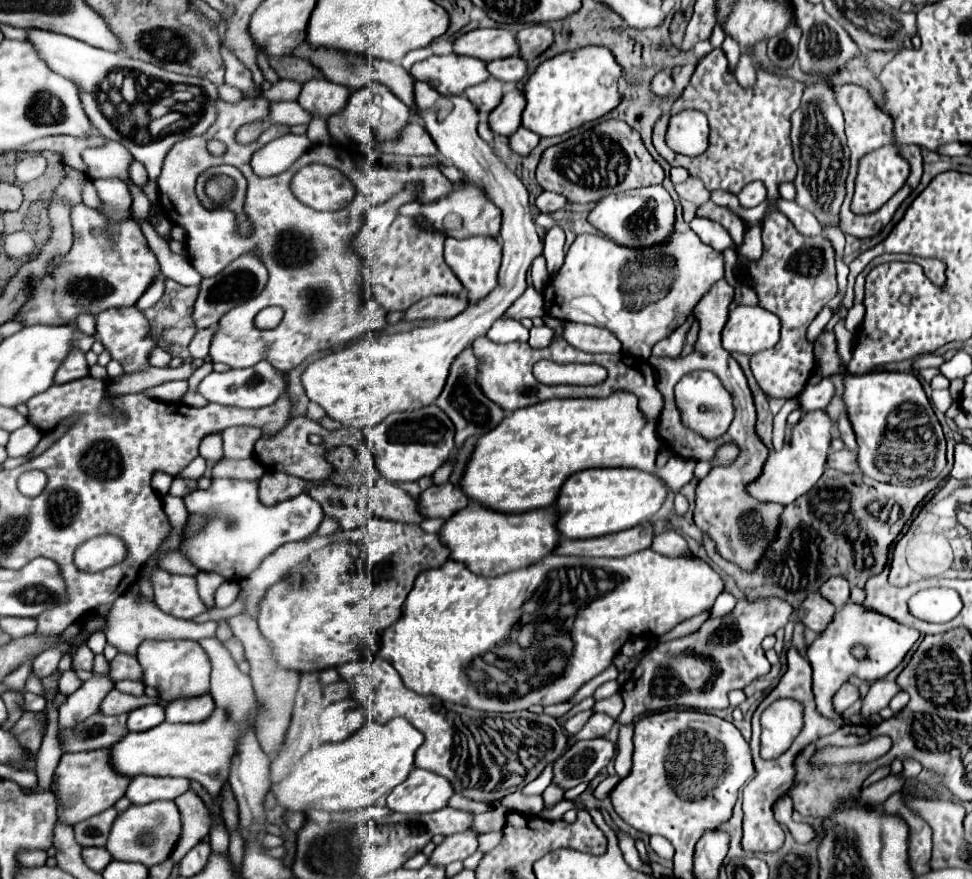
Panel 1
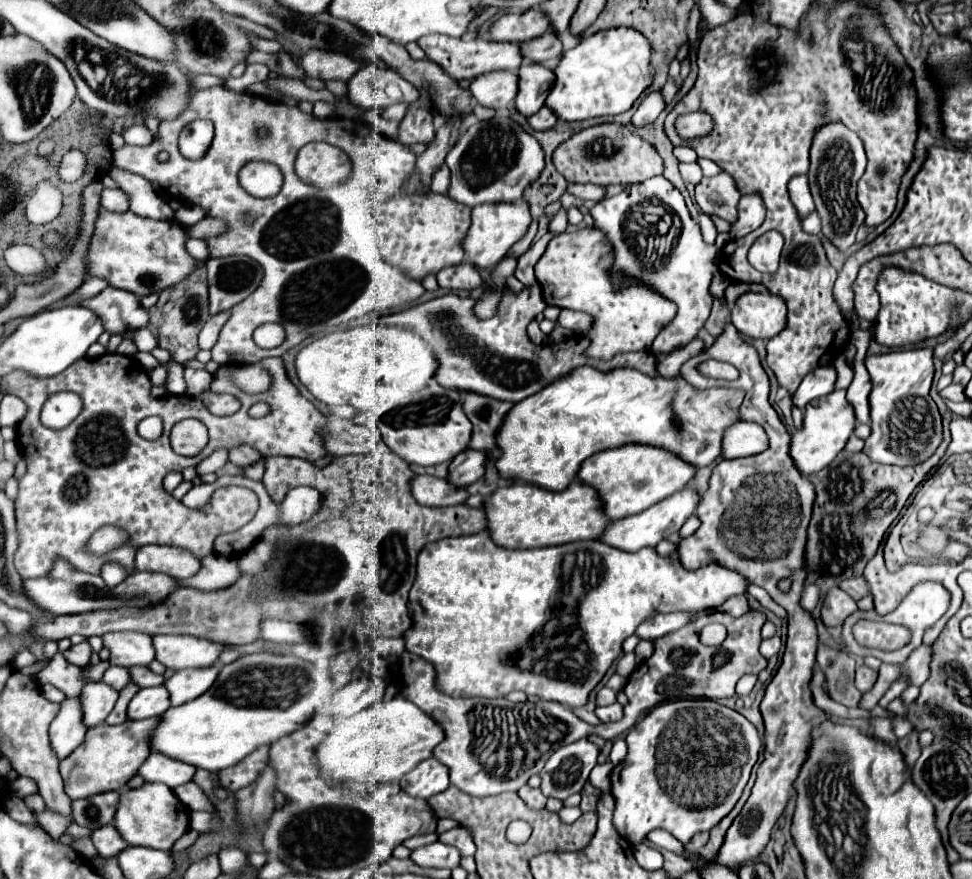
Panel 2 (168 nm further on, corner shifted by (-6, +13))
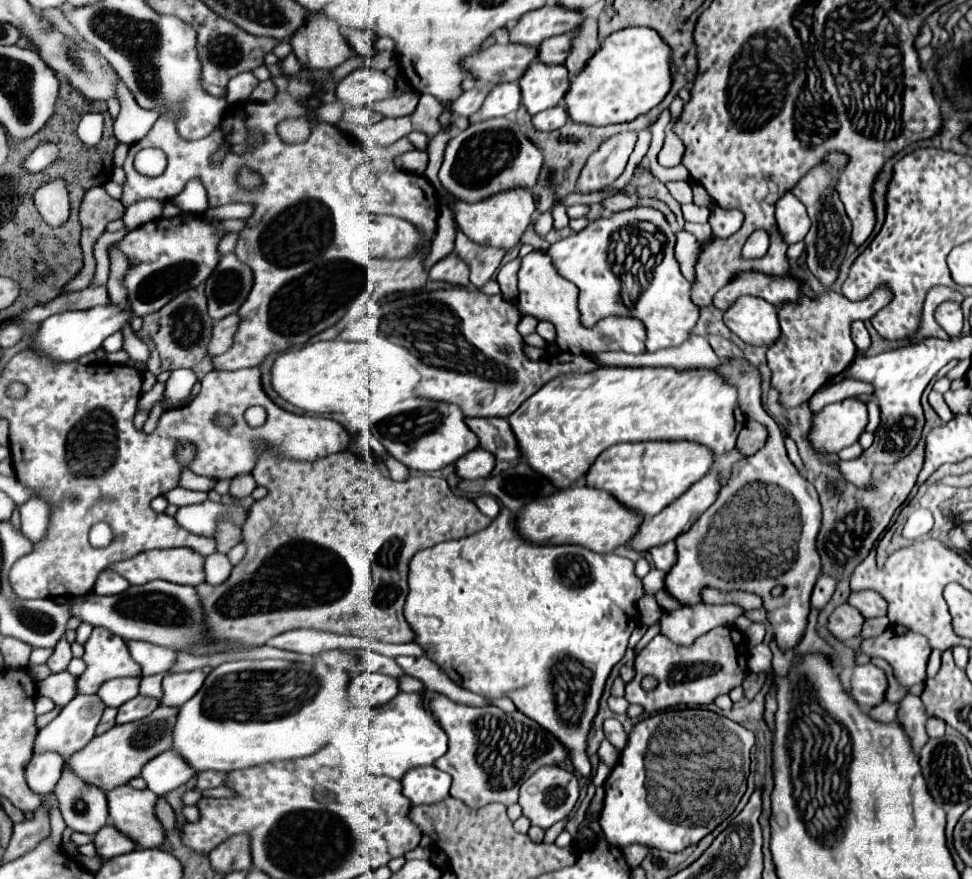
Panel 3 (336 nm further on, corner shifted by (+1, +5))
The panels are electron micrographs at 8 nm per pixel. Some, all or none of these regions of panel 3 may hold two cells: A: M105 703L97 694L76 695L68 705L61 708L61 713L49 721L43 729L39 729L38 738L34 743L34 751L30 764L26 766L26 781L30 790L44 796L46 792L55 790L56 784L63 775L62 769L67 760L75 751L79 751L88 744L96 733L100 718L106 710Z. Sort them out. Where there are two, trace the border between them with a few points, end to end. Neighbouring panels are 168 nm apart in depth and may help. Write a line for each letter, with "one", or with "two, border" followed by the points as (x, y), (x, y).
A: two, border (35, 754), (39, 751), (51, 750), (57, 752), (64, 760)

